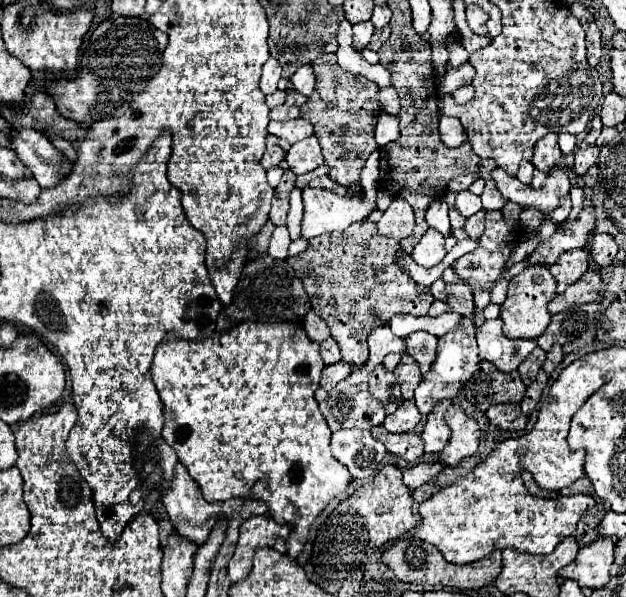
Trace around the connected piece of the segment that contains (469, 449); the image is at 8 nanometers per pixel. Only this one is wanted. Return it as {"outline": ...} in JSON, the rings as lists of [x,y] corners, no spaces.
{"outline":[[[449,406],[445,420],[447,426],[451,428],[451,438],[441,452],[441,462],[445,466],[455,466],[465,456],[473,456],[477,452],[479,426],[477,420],[467,416],[459,406]]]}

